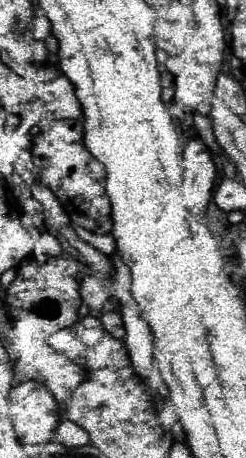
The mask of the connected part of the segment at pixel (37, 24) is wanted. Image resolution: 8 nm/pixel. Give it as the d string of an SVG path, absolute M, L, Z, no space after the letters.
M31 17L31 27L33 39L45 39L51 35L51 23L45 17Z

